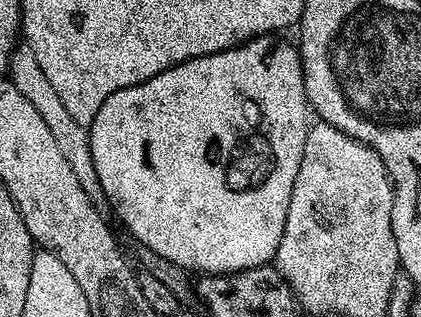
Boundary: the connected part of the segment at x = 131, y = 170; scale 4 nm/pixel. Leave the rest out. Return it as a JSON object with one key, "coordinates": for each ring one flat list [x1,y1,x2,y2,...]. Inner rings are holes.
{"coordinates":[[273,34,257,36,235,48,208,52,206,56,191,58,187,62,171,66,155,74,155,78,147,78,147,82,111,94,111,98,103,104,92,124,88,125,92,171,97,172,97,180,101,183,102,190,117,207,118,218,129,227,136,243,145,244,151,252,161,255,172,265,180,265,186,270,198,268,198,273,201,274,228,274,264,268,276,257,283,230,287,226,287,210,291,206,295,178,303,162,307,134,311,127,311,109,305,93,305,71,301,69,301,53,294,45,292,48,287,41,281,39,285,38,278,38]]}

